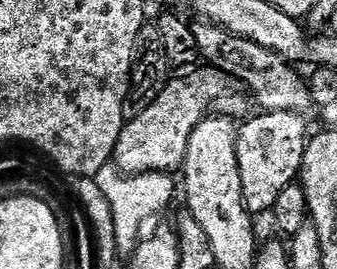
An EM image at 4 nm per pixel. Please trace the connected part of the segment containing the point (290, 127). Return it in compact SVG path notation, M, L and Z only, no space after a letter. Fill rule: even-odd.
M272 110L266 113L254 120L246 119L246 124L242 123L237 133L239 174L243 178L245 204L253 214L272 210L279 194L300 177L305 145L311 136L311 132L305 129L304 115Z

